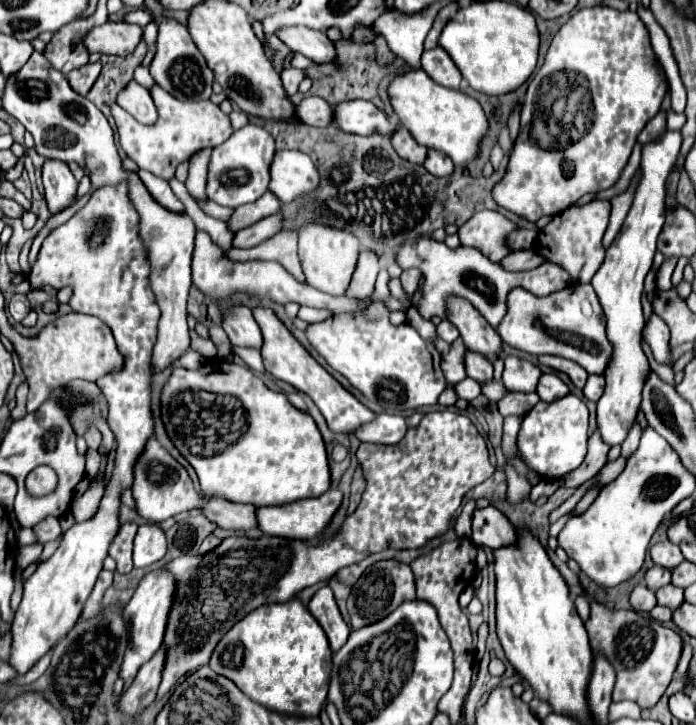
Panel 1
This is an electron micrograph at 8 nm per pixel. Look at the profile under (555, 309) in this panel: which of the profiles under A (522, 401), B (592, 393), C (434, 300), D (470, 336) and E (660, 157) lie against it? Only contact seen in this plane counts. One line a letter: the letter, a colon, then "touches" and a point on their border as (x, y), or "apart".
A: apart
B: touches (596, 373)
C: touches (528, 290)
D: touches (499, 335)
E: touches (604, 326)

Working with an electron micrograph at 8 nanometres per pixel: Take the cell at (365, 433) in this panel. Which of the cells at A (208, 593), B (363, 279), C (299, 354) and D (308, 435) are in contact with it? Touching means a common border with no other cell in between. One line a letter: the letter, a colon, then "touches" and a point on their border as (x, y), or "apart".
A: touches (385, 442)
B: apart
C: touches (365, 424)
D: apart

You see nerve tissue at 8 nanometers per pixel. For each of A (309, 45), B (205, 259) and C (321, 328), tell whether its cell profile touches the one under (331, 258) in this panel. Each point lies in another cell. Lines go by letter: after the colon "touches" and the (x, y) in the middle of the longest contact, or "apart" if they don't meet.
A: apart
B: touches (322, 291)
C: apart

